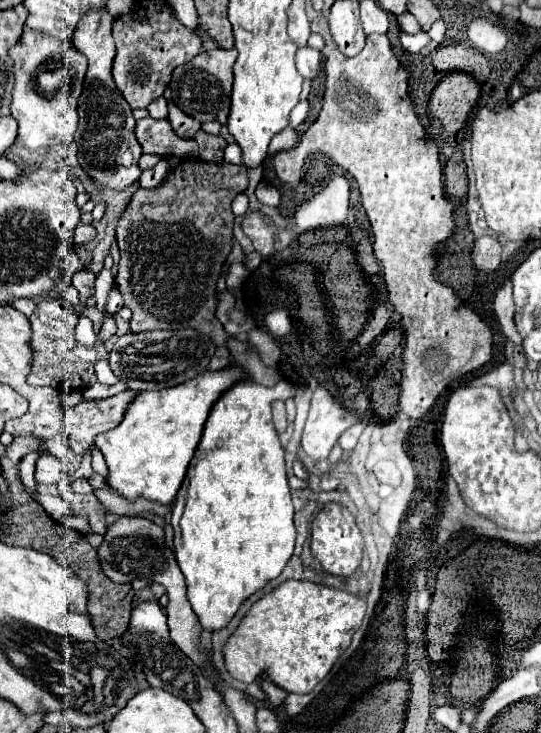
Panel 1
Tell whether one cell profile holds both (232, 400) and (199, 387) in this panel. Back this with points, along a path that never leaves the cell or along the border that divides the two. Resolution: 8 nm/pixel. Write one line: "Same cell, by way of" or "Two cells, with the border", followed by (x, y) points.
Two cells, with the border (188, 468), (199, 446), (205, 423), (218, 398), (221, 398), (226, 393), (226, 390), (234, 387), (239, 381), (247, 380), (249, 377)

